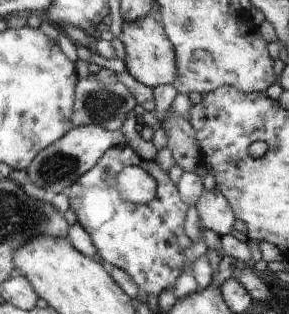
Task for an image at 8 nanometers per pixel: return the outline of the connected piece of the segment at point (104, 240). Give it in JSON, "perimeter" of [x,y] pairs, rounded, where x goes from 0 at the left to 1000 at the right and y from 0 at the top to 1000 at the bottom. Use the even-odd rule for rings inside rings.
{"perimeter":[[[439,459],[391,468],[228,611],[246,672],[308,742],[356,834],[426,857],[502,939],[529,933],[550,943],[561,927],[602,930],[612,889],[647,844],[647,818],[633,818],[626,793],[668,787],[671,774],[640,742],[647,650],[626,634],[609,586],[592,583],[585,557],[536,513],[495,513]],[[443,529],[488,532],[536,570],[543,605],[522,640],[481,653],[419,640],[419,621],[398,596],[398,557]]]}

